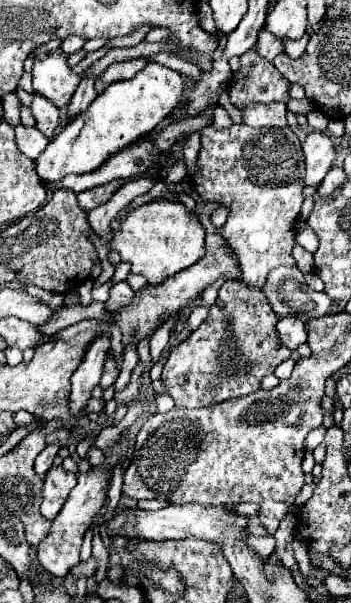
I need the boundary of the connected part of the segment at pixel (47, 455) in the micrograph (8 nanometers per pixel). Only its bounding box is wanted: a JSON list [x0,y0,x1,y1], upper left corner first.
[34,445,60,477]

